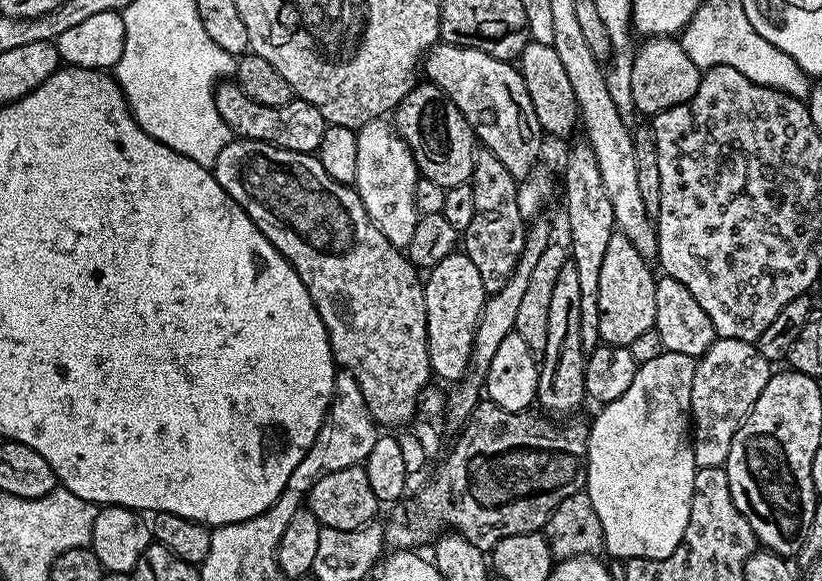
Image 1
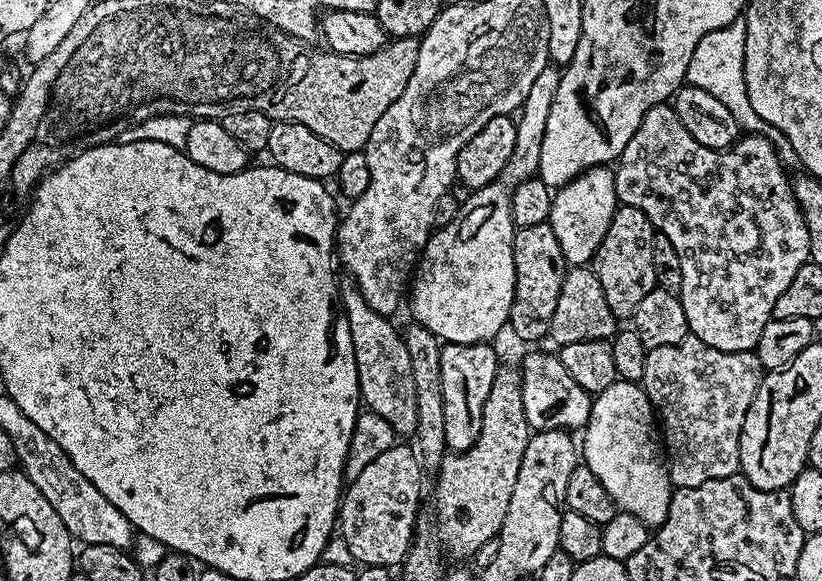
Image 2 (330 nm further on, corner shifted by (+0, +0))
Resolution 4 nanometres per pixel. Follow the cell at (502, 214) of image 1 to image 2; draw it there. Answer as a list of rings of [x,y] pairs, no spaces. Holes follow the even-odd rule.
[[[548,222],[517,228],[514,238],[514,302],[510,306],[507,327],[520,340],[540,340],[548,336],[554,306],[558,306],[558,293],[566,261],[558,237]]]

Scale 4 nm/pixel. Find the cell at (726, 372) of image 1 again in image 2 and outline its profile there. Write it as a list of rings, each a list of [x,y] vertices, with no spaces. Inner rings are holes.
[[[691,334],[685,340],[678,342],[674,346],[658,346],[657,348],[647,349],[642,387],[646,395],[650,398],[652,411],[656,414],[658,428],[662,433],[662,448],[666,453],[668,477],[670,477],[676,488],[702,486],[702,482],[710,482],[714,478],[735,476],[740,472],[740,435],[742,434],[742,426],[746,422],[746,414],[750,410],[750,402],[754,402],[754,394],[758,390],[761,379],[762,369],[755,351],[723,352],[722,350],[714,350],[714,346],[706,346],[698,337]]]

